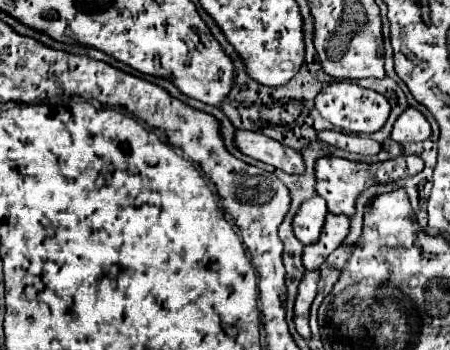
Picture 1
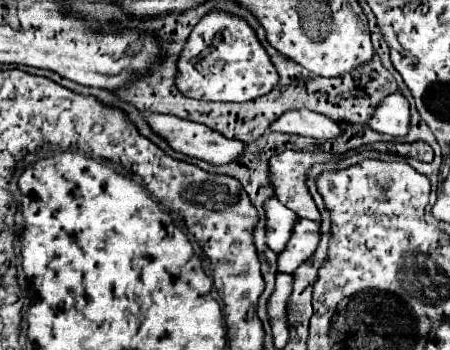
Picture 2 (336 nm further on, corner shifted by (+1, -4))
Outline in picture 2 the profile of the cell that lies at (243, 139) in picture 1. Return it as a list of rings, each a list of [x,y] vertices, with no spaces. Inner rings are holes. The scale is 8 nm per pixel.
[[[150,113],[150,115],[146,115],[146,123],[174,151],[178,151],[182,155],[188,155],[188,157],[194,157],[194,159],[202,159],[202,161],[212,163],[212,165],[226,165],[226,163],[234,161],[236,157],[240,157],[240,153],[244,149],[244,143],[240,143],[236,139],[224,139],[224,135],[216,135],[216,131],[212,131],[212,129],[200,125],[200,123],[188,123],[186,119],[176,119],[172,115]]]

